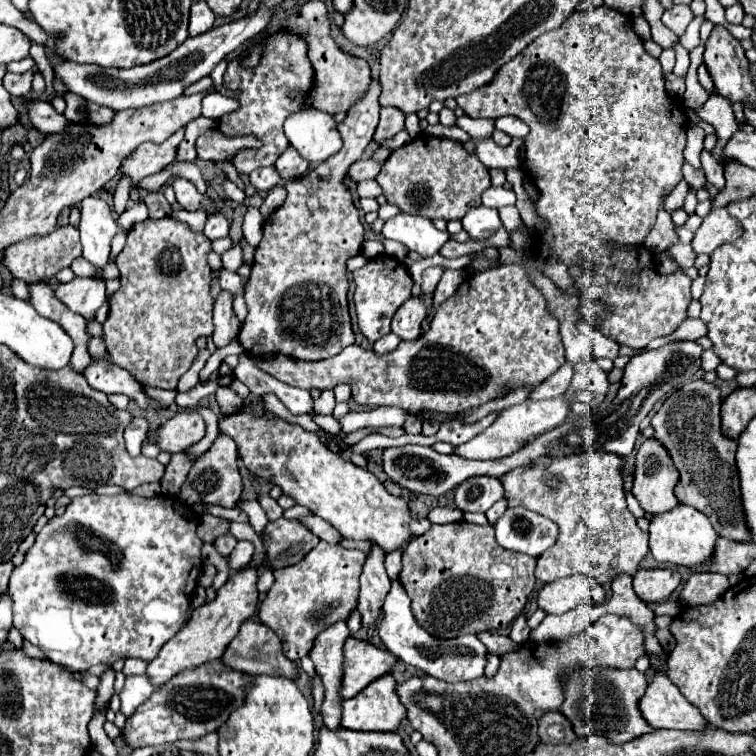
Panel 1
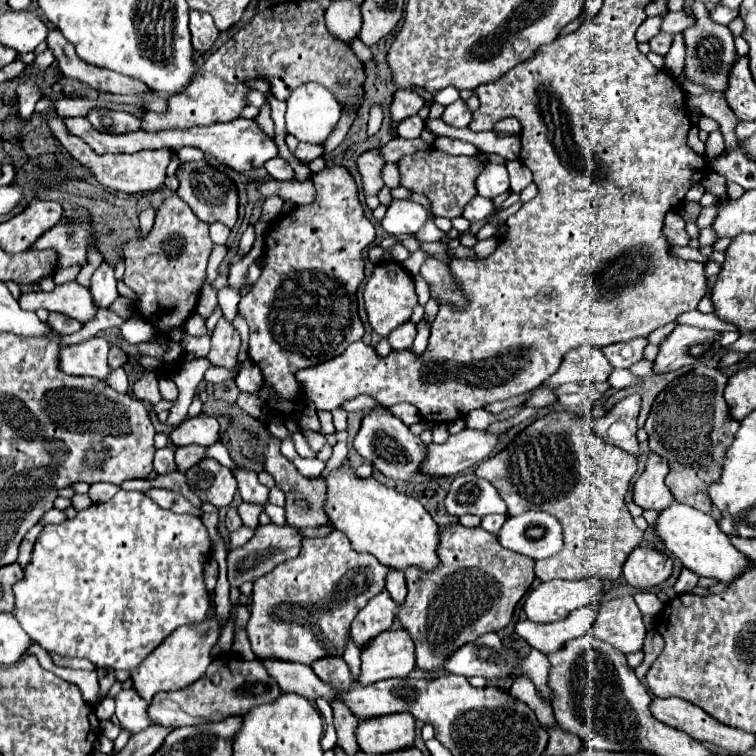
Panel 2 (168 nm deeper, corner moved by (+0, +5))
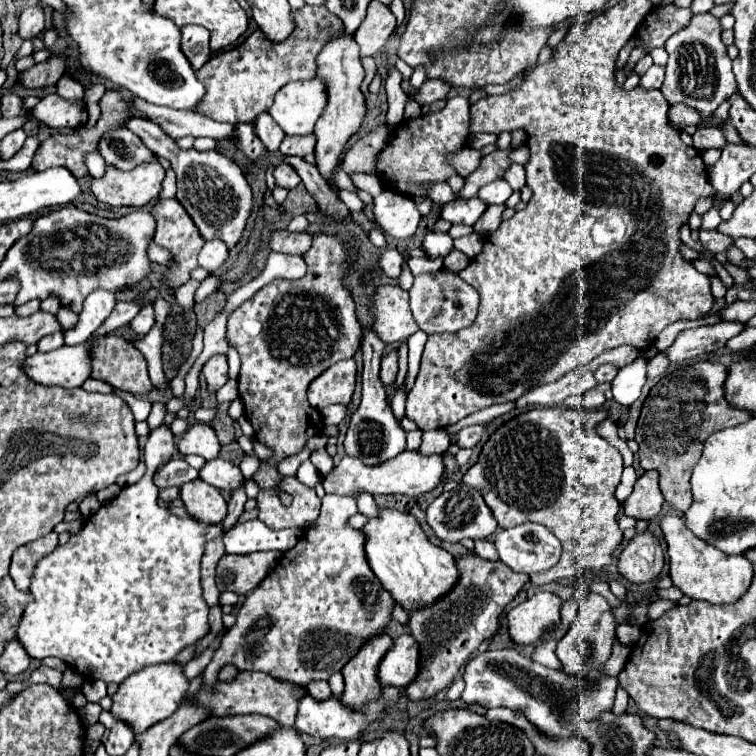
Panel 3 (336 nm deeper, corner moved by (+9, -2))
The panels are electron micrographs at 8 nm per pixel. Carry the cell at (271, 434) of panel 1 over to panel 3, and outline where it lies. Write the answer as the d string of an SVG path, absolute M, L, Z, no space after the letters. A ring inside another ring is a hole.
M379 509L379 515L379 519L369 519L363 527L367 537L367 561L375 577L405 611L431 607L459 581L455 557L427 539L413 515L399 513L395 509Z

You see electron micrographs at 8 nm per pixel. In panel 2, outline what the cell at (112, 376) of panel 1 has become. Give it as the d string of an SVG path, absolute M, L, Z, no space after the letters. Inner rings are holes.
M90 338L78 346L60 350L60 368L72 376L92 376L106 380L112 372L108 364L110 342L104 338Z

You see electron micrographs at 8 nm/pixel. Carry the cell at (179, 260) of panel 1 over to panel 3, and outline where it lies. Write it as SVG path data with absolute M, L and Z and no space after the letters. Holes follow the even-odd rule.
M161 199L161 201L153 207L151 215L153 215L155 221L157 221L155 243L161 245L161 247L165 247L165 249L169 249L169 251L177 257L177 263L171 265L171 267L169 267L169 273L163 277L163 283L169 285L171 289L175 289L175 287L179 287L179 285L183 285L183 283L189 281L189 273L197 267L197 255L199 255L199 251L201 251L201 247L203 247L205 241L203 241L203 237L199 235L193 219L187 215L187 211L183 209L183 205L181 205L177 199Z

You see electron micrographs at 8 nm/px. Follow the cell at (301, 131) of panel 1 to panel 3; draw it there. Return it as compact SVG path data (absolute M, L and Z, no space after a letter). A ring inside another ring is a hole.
M315 75L309 81L291 81L277 95L269 115L287 135L309 135L327 107L325 83Z

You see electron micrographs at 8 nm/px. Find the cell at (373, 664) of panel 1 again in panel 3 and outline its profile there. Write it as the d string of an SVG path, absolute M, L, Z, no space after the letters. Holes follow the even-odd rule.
M405 633L395 639L395 647L387 651L379 665L379 681L383 685L407 687L419 673L419 643Z

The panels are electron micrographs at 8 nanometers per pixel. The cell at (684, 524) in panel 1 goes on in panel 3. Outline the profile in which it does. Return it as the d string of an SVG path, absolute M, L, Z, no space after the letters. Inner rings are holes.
M667 515L661 523L663 535L669 545L669 575L673 585L683 591L685 597L707 601L713 605L727 605L739 601L741 595L747 593L747 587L753 579L753 565L743 555L725 555L723 551L711 547L703 539L695 537L685 525L681 517Z

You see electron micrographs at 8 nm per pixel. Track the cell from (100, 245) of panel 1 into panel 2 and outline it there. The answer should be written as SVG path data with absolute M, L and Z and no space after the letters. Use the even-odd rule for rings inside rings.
M104 260L96 268L96 272L92 274L90 290L92 290L92 296L94 296L96 306L100 306L100 308L108 308L118 298L114 268L112 268L112 264L108 260Z

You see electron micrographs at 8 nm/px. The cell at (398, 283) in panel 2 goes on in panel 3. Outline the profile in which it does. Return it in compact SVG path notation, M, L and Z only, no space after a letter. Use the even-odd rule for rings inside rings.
M395 285L379 287L373 301L373 327L389 345L413 335L419 327L409 309L409 293Z

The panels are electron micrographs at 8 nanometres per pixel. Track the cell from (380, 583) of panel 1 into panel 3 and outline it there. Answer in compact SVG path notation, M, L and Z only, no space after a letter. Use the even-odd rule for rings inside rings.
M375 635L371 641L359 649L359 653L343 667L345 691L341 693L341 701L349 709L361 709L367 703L379 699L383 695L383 685L379 683L377 669L379 659L393 647L393 639L389 635Z

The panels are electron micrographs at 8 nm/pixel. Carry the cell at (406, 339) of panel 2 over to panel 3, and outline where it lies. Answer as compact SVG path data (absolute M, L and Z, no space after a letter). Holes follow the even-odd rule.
M391 351L387 357L383 357L379 377L385 387L395 381L395 377L397 377L397 351Z

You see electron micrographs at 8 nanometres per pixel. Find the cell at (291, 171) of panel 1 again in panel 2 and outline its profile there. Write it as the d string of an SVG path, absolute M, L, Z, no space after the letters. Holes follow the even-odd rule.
M286 136L286 144L288 144L288 150L304 164L320 158L324 154L324 148L322 146L316 146L316 144L304 144L300 140L296 140L294 136Z

